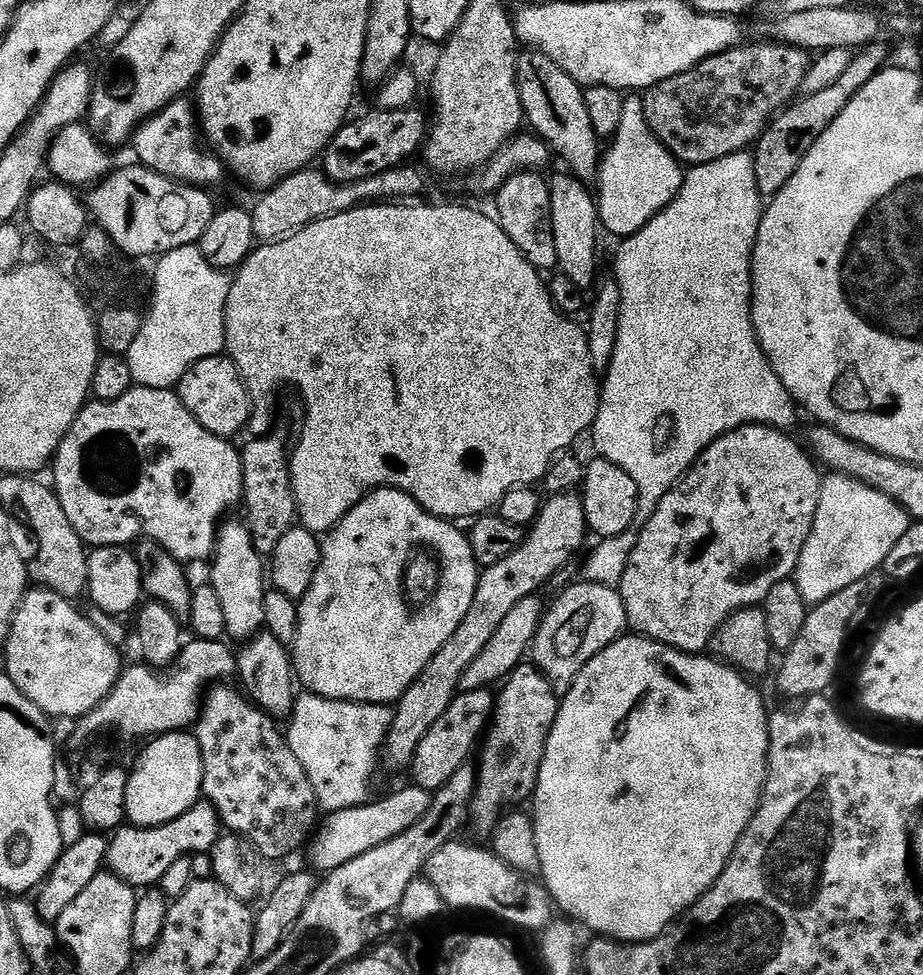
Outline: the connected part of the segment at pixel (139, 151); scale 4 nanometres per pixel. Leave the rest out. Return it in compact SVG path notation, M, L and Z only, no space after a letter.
M191 99L171 100L161 112L149 116L136 129L130 141L130 148L136 151L135 159L145 168L154 170L171 180L213 190L212 188L218 187L223 182L226 169L221 160L198 143L197 124L198 117Z

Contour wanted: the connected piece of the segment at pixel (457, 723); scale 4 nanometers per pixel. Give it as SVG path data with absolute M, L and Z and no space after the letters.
M483 688L482 690L470 690L469 692L459 691L456 697L450 702L446 714L426 730L426 738L418 742L418 750L414 754L410 765L412 772L411 783L415 787L426 790L430 794L437 792L442 786L454 778L454 773L469 763L468 756L477 751L482 737L491 721L494 711L494 692L492 688Z

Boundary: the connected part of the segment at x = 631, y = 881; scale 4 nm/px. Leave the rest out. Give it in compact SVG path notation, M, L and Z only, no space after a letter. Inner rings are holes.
M639 634L621 636L613 644L606 646L606 650L602 650L593 660L586 662L586 666L578 674L578 678L574 678L568 693L561 699L556 721L548 732L544 761L540 764L540 777L536 783L534 793L534 801L536 800L534 823L536 825L536 841L538 842L538 858L540 859L539 875L542 877L544 887L548 890L548 895L552 897L555 907L559 911L561 908L562 911L569 912L569 914L564 914L567 914L573 921L579 922L581 925L584 923L590 931L596 932L592 934L599 934L609 940L626 944L643 944L646 940L653 940L661 936L671 924L676 923L692 905L699 902L708 893L710 886L714 886L714 882L718 882L718 878L722 874L722 870L726 870L726 866L730 862L730 858L734 854L734 850L738 846L746 826L750 826L750 822L758 810L760 795L764 789L764 779L768 773L768 717L770 712L769 709L764 709L764 700L760 697L759 690L752 684L755 683L745 676L743 672L738 672L735 668L729 668L727 664L713 658L711 655L680 652L677 648L659 644L657 640L649 640L648 637Z

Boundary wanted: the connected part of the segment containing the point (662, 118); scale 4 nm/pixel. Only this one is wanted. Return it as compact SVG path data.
M775 42L748 43L706 58L698 66L666 82L655 84L643 93L644 113L650 130L681 165L714 162L718 158L751 149L759 141L769 121L800 92L800 84L810 67L810 56L805 49Z

